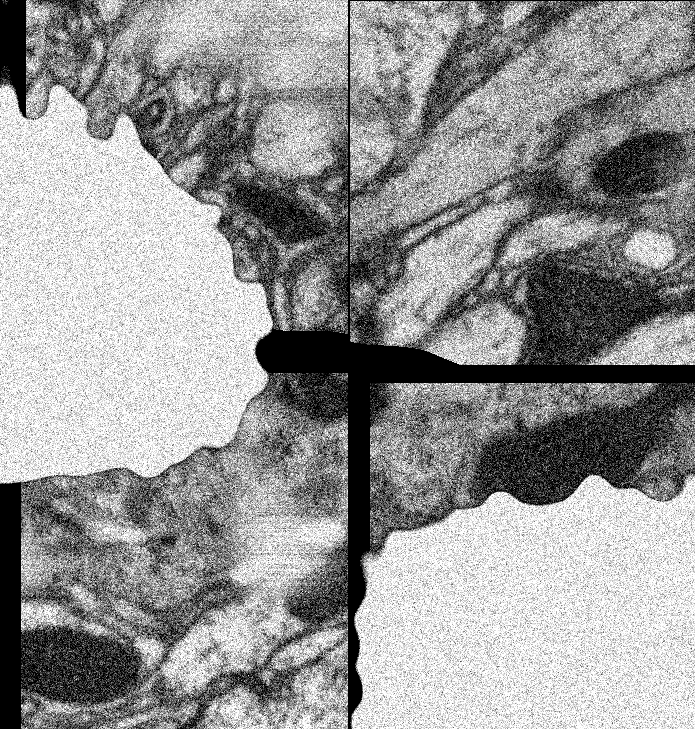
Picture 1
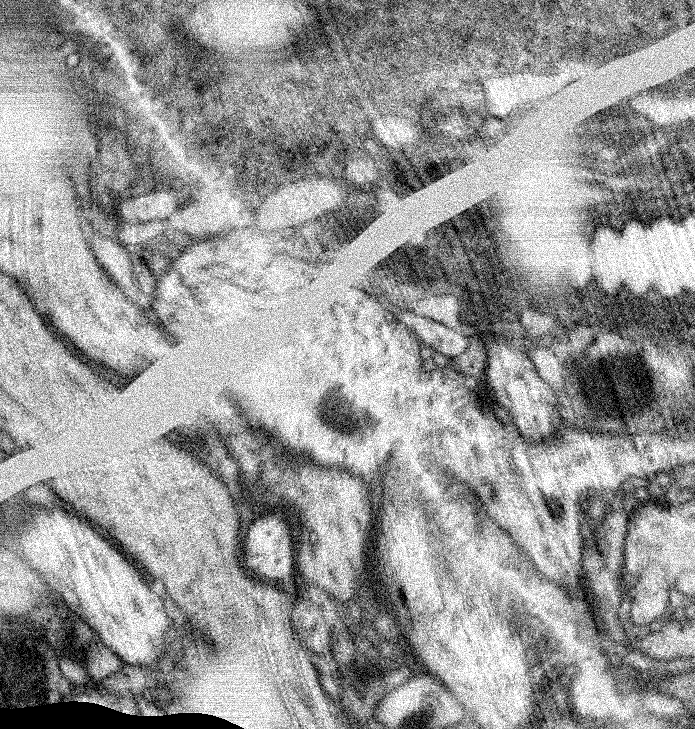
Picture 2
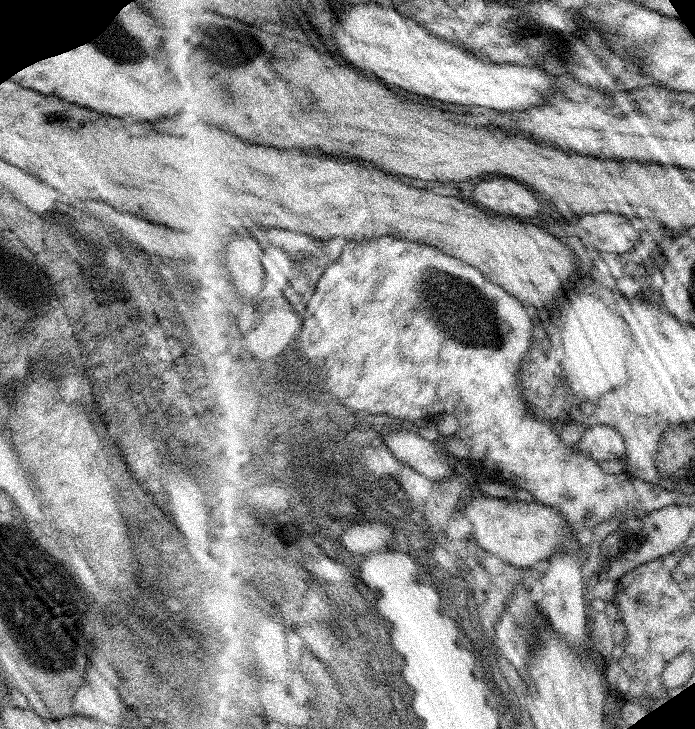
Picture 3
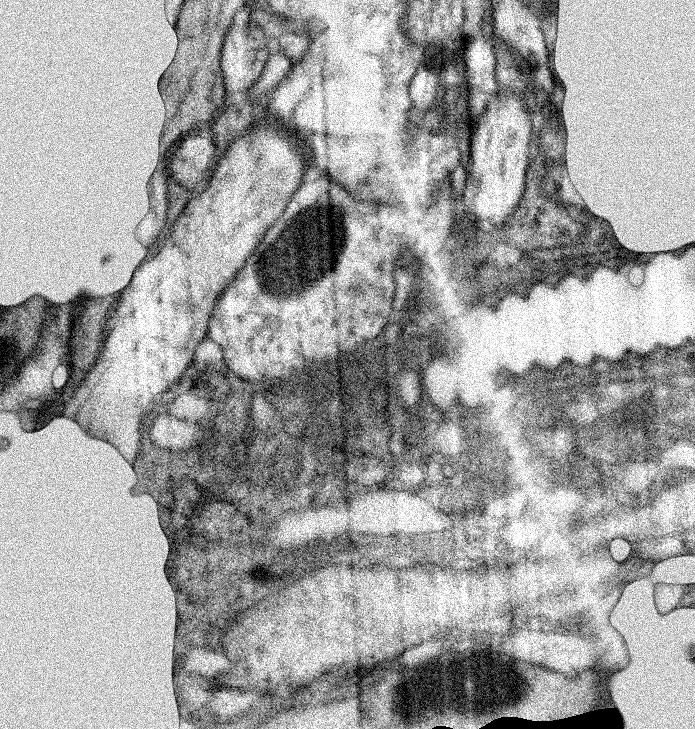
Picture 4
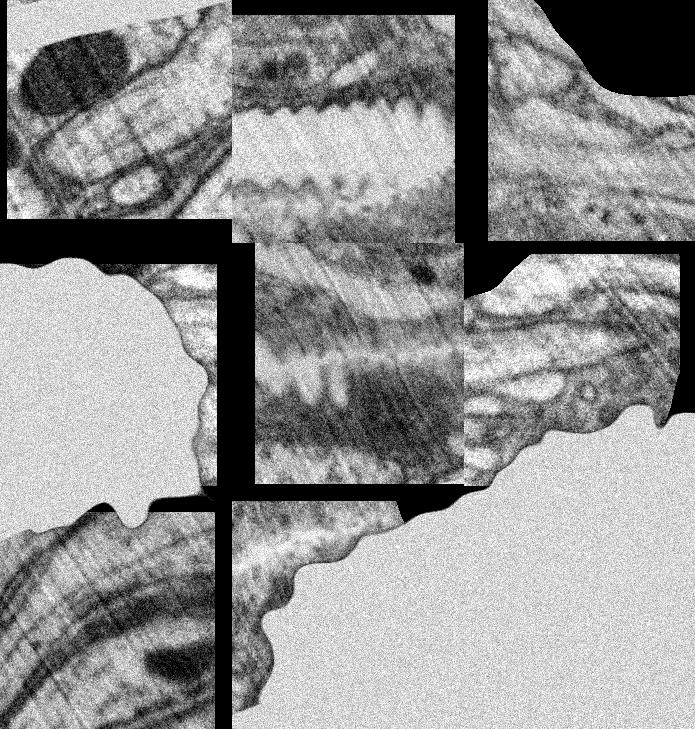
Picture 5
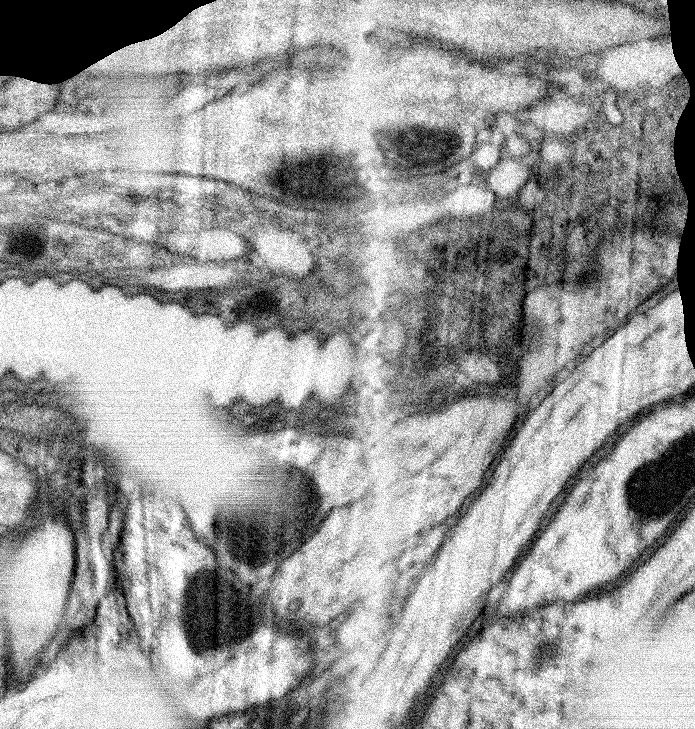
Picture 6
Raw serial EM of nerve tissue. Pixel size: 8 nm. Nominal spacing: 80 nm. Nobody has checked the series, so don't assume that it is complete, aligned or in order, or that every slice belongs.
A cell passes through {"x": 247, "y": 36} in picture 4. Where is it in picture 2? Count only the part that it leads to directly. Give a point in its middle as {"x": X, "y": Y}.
{"x": 311, "y": 632}

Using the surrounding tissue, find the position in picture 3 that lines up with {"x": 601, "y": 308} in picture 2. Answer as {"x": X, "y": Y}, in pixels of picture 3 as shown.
{"x": 471, "y": 642}

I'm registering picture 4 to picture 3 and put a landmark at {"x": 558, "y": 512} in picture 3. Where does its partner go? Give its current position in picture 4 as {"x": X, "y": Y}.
{"x": 480, "y": 138}

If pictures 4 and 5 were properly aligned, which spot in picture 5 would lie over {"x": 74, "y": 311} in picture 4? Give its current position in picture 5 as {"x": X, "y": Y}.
{"x": 31, "y": 617}

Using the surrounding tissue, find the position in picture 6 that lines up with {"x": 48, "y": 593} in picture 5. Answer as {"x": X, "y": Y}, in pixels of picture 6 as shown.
{"x": 538, "y": 454}

